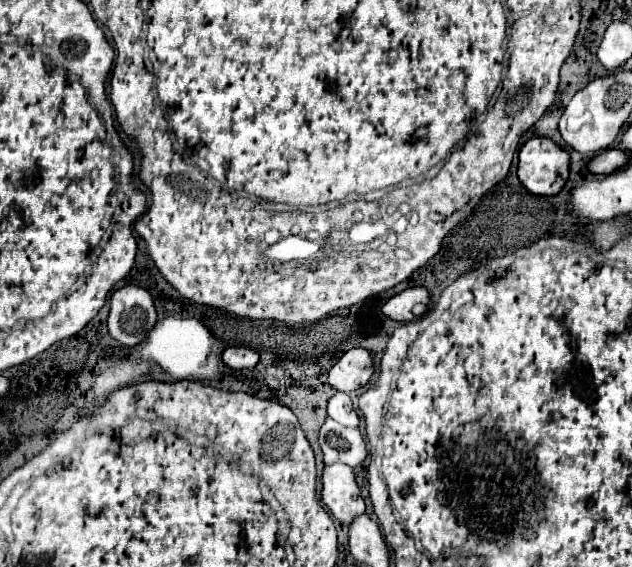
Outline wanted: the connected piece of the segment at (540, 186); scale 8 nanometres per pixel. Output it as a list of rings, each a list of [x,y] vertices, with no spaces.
[[[530,138],[520,148],[518,178],[536,196],[554,196],[568,180],[568,152],[550,138]]]

